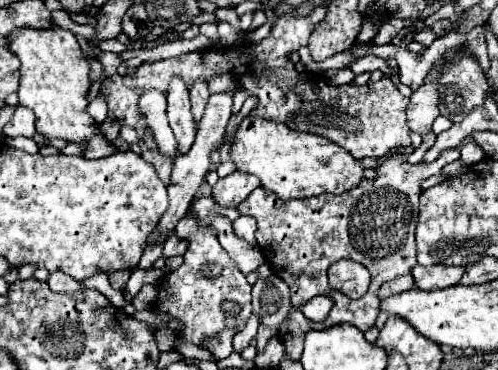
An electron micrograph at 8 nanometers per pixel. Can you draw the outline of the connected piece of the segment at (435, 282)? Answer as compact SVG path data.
M416 265L412 269L412 277L416 281L418 289L432 291L432 289L444 289L450 285L458 285L464 275L464 267L446 267L446 265Z

